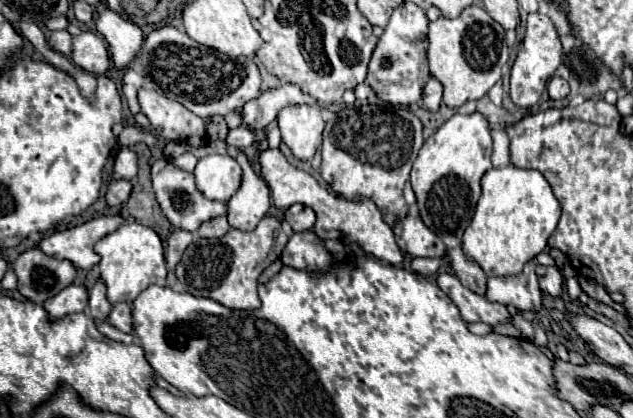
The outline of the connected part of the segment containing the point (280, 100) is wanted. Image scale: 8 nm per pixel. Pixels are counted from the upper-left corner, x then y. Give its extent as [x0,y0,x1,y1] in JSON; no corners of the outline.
[239,83,323,129]

